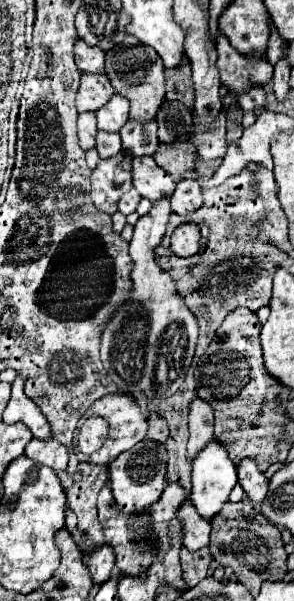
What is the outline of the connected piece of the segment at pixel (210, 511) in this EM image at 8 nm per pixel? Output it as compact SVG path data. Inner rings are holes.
M210 439L192 459L190 501L198 513L210 521L222 509L224 501L228 501L236 481L236 467L228 457L226 447L218 439Z

